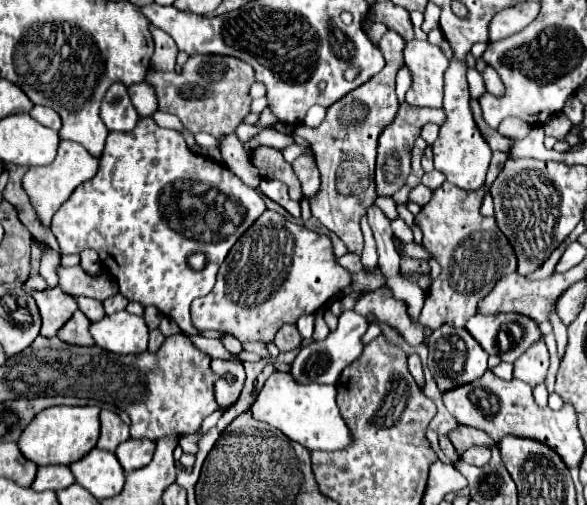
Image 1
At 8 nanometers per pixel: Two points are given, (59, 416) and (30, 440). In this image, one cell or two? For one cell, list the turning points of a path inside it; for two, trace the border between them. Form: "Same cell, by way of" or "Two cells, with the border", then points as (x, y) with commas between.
Same cell, by way of (43, 423)

